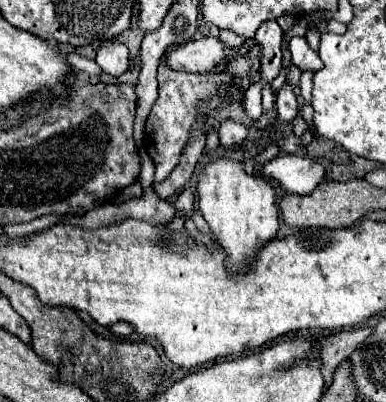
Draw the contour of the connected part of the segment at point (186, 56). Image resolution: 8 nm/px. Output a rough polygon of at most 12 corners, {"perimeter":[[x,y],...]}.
{"perimeter":[[216,37],[170,51],[176,71],[208,73],[234,55]]}

